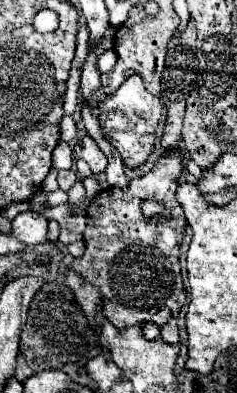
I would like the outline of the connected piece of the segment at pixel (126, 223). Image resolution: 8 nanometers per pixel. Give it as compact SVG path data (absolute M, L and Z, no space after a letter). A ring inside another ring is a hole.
M179 146L167 150L145 176L131 180L129 188L107 188L99 192L87 208L85 254L75 258L73 270L101 292L103 312L117 328L129 328L149 320L157 310L169 308L173 318L181 312L187 292L179 268L179 246L187 228L183 208L175 198L183 170ZM157 200L169 210L169 218L145 222L141 202Z

